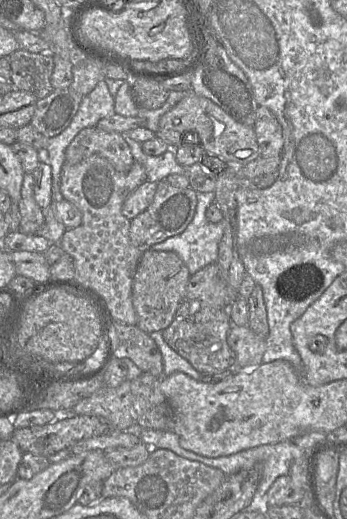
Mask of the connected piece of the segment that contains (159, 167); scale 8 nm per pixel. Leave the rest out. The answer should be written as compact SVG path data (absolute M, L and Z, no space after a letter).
M128 132L121 134L129 145L134 160L144 166L148 181L157 183L172 174L186 174L186 168L176 160L174 149L169 148L159 156L150 156L144 153L142 144L132 139Z

